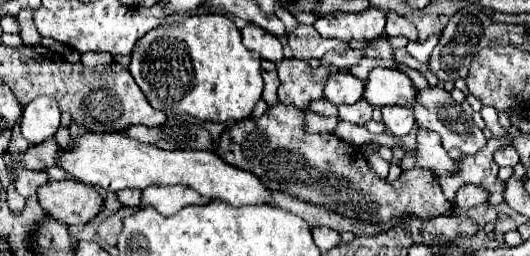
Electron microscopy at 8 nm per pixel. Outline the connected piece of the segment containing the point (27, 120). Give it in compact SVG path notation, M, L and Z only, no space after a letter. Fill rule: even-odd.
M50 96L34 98L22 112L22 136L30 144L40 144L42 140L54 138L60 126L60 110L56 100Z

